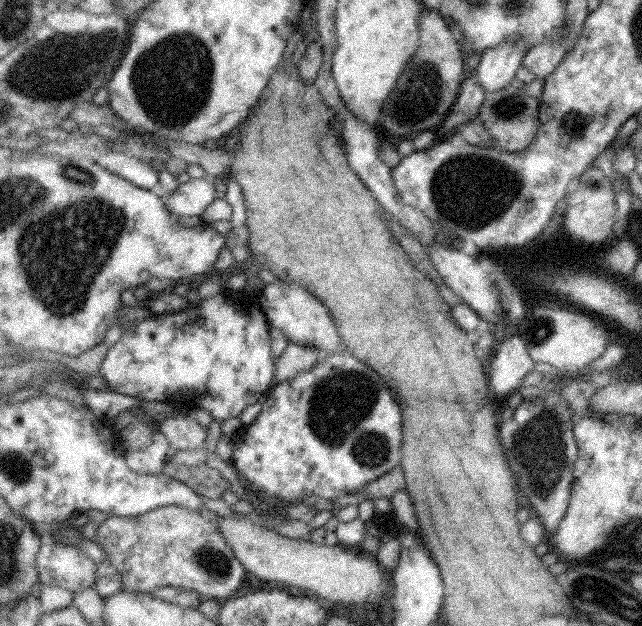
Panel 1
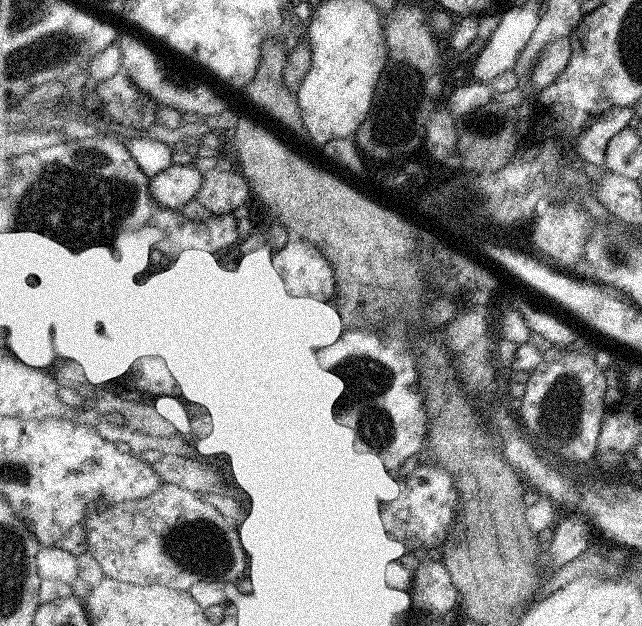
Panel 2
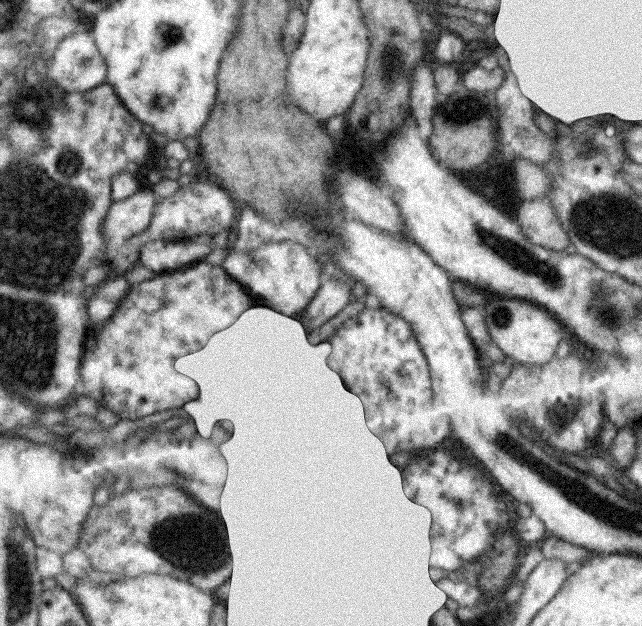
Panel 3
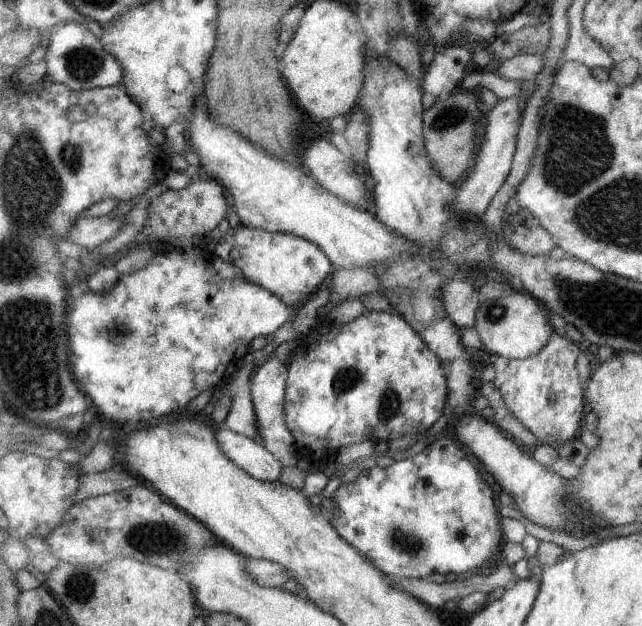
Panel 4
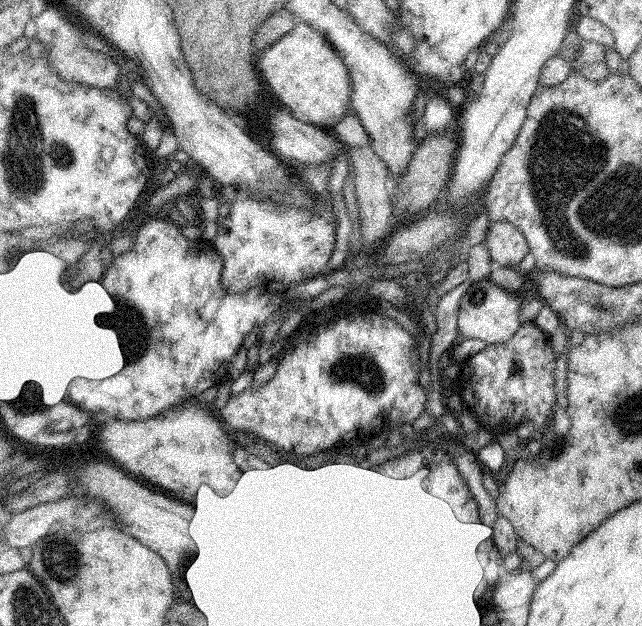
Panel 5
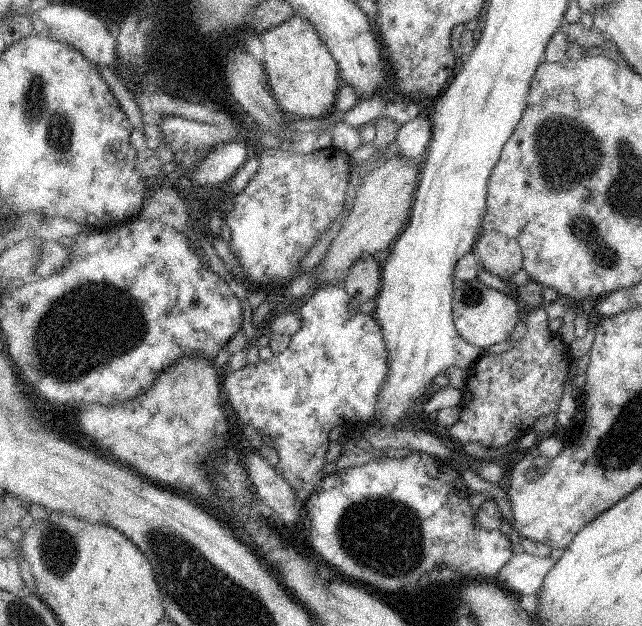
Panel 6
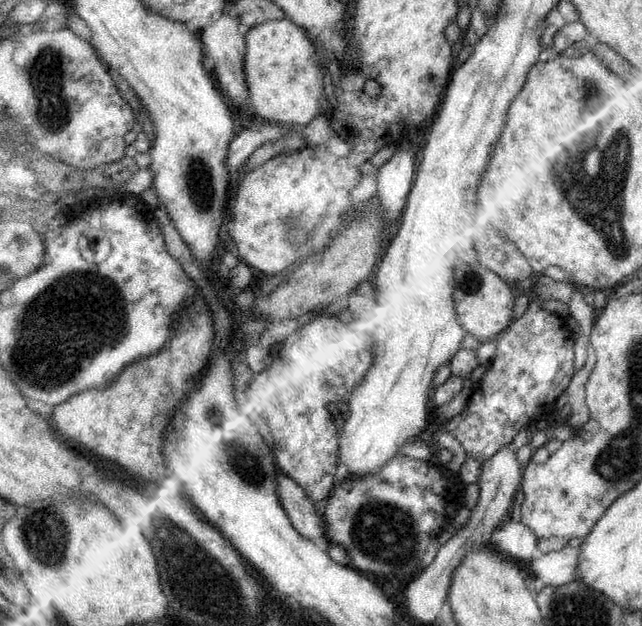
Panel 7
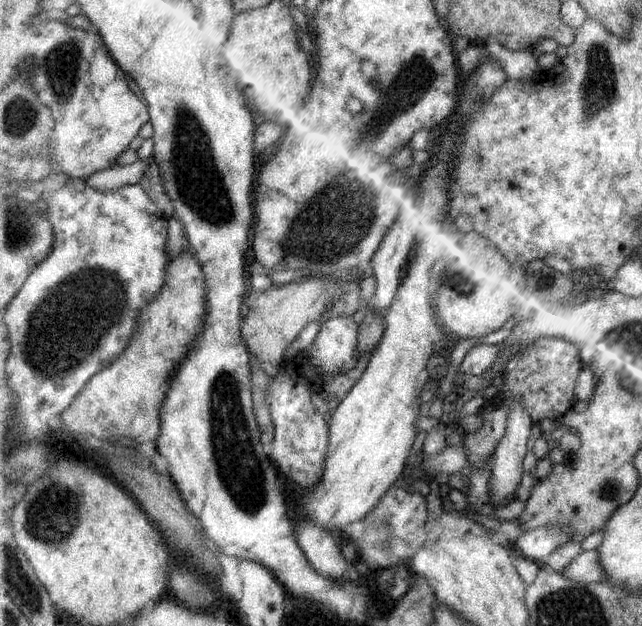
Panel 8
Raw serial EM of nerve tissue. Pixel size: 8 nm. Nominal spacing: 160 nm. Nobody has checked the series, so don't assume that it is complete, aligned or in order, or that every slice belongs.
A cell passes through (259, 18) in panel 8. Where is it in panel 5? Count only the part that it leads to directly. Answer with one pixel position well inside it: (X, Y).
(306, 76)

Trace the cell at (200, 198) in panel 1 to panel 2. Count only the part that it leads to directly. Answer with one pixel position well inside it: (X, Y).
(174, 187)

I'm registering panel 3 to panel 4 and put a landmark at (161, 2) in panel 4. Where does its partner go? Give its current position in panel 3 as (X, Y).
(153, 3)

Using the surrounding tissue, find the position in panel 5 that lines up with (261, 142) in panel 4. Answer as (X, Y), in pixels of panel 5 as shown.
(256, 140)

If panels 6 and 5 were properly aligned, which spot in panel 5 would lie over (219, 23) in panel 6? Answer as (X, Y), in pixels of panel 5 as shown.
(206, 30)

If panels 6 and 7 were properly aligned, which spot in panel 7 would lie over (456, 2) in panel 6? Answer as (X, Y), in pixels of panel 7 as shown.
(450, 7)

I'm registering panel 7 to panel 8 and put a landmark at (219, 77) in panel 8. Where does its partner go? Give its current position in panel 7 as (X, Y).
(206, 79)

